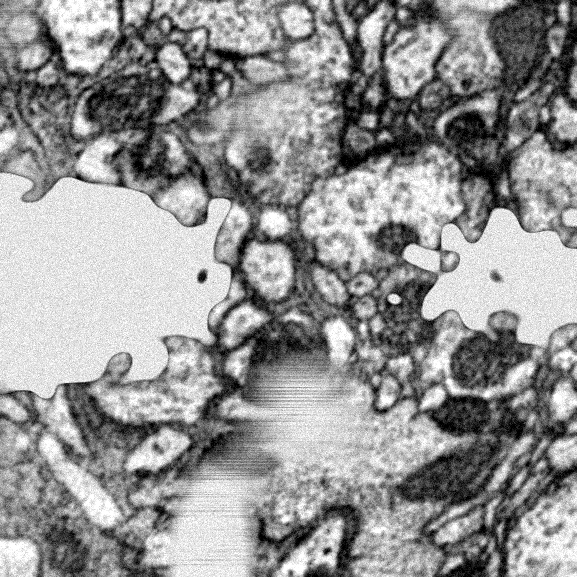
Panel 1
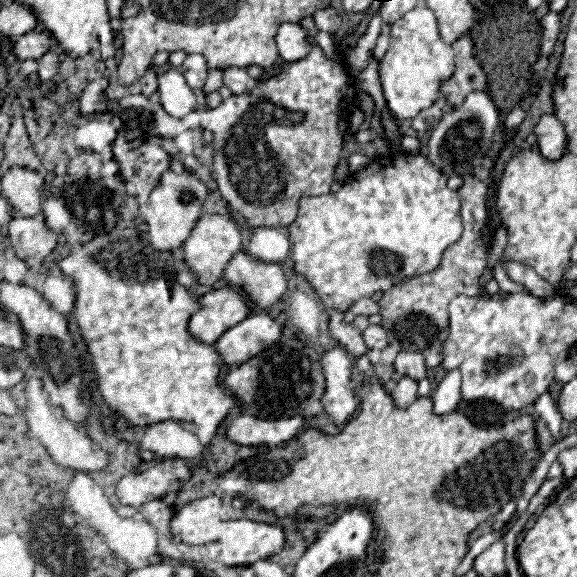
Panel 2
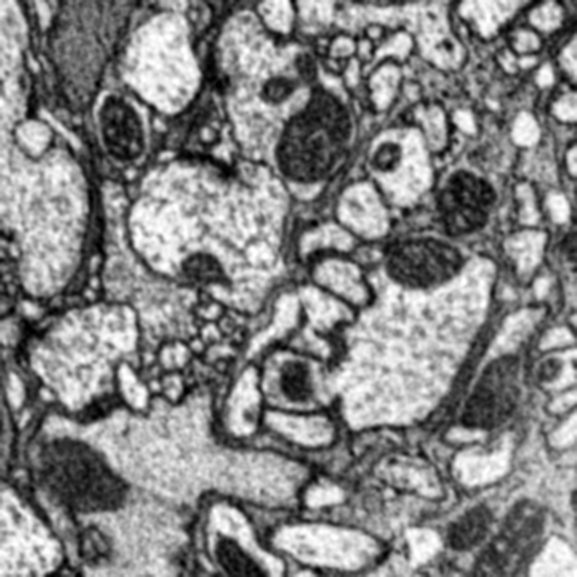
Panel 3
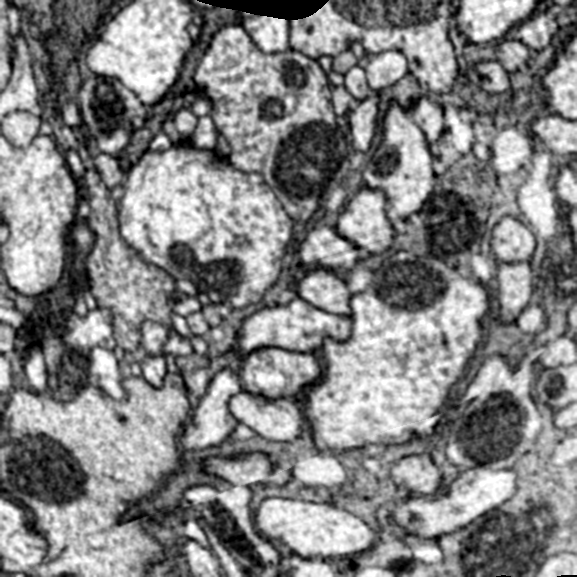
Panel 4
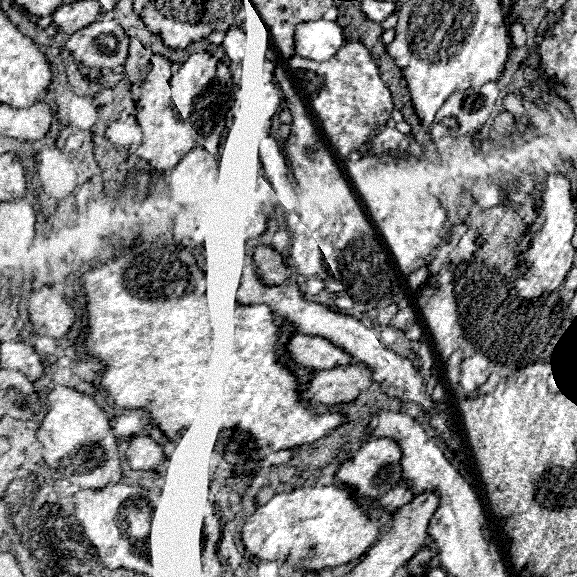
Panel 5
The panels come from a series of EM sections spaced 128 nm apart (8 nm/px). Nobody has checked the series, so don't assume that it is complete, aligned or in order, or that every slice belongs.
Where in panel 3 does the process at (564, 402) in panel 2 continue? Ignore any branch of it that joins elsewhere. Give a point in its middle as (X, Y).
(16, 391)

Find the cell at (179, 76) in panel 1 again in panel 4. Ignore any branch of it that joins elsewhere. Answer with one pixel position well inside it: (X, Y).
(363, 122)

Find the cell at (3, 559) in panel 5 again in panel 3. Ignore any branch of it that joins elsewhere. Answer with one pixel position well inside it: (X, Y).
(557, 568)

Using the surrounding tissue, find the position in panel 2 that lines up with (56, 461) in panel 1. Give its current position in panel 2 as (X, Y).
(45, 455)

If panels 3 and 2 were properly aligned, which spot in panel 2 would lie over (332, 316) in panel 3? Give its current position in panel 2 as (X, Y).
(240, 343)

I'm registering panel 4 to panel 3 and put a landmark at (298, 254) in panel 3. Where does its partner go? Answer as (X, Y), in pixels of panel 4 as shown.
(294, 273)

